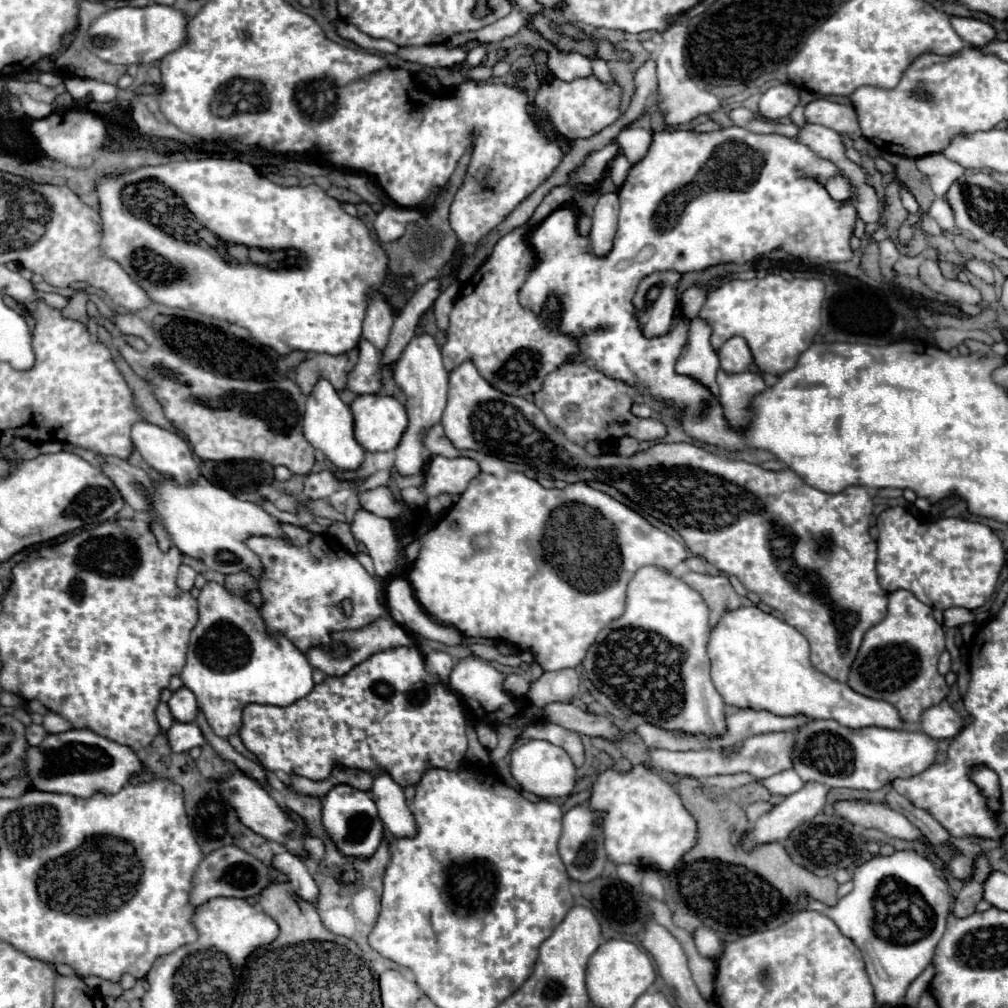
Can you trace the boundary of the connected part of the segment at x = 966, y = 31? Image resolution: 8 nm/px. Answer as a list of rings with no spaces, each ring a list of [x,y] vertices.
[[[953,16],[951,26],[965,42],[969,42],[973,46],[983,46],[985,42],[991,42],[995,38],[995,30],[987,22],[981,22],[981,20],[975,20],[975,18]]]

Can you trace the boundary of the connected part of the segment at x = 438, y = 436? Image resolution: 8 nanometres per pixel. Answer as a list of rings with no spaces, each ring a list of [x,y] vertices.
[[[437,424],[437,426],[433,426],[433,428],[427,430],[425,446],[427,446],[433,454],[439,454],[439,456],[445,456],[445,458],[459,458],[459,456],[461,456],[461,450],[457,450],[457,448],[449,442],[449,438],[445,436],[441,424]]]

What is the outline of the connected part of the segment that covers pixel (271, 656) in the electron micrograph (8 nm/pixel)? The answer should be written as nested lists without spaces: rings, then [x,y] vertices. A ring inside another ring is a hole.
[[[207,582],[201,588],[197,602],[199,602],[199,620],[191,632],[187,664],[179,674],[179,678],[183,680],[183,686],[195,694],[197,706],[205,714],[215,734],[223,738],[237,734],[241,726],[241,710],[251,702],[269,706],[289,706],[295,700],[309,694],[309,690],[313,690],[315,686],[313,668],[305,658],[305,654],[287,636],[269,634],[255,606],[231,594],[223,584],[217,582]]]

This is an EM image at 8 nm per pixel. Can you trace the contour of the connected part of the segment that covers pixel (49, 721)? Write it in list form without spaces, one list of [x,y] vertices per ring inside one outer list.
[[[47,712],[45,718],[43,718],[43,728],[49,732],[49,734],[57,734],[57,732],[65,732],[65,730],[71,730],[71,722],[61,718],[59,714],[55,712]]]

